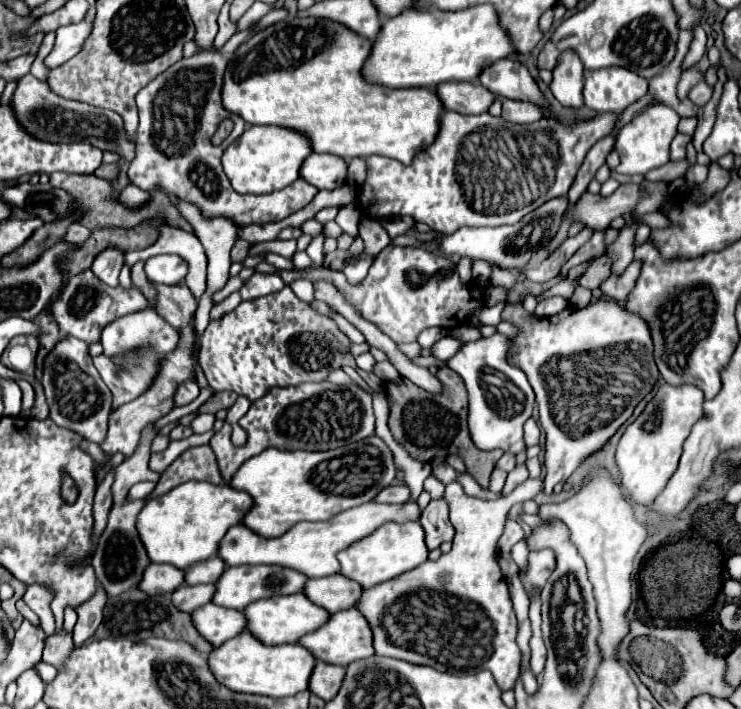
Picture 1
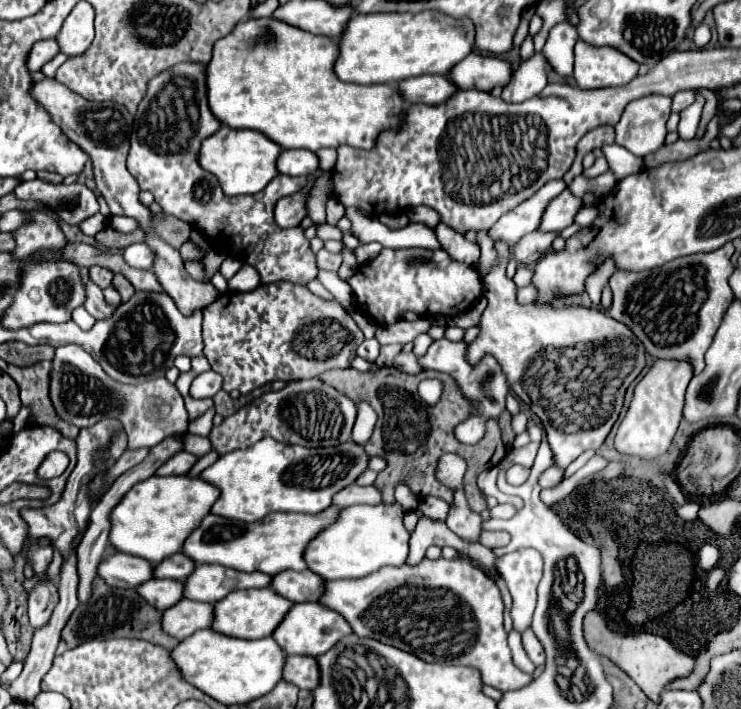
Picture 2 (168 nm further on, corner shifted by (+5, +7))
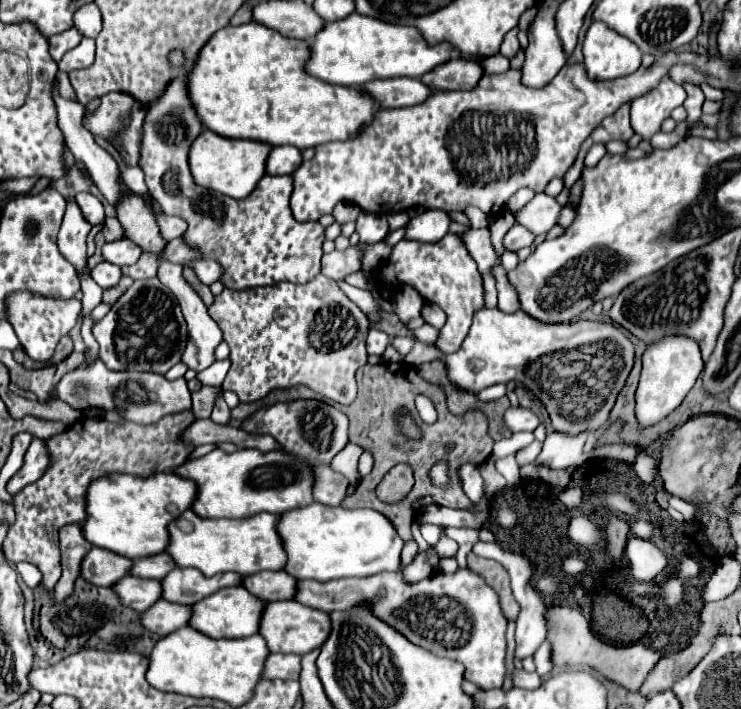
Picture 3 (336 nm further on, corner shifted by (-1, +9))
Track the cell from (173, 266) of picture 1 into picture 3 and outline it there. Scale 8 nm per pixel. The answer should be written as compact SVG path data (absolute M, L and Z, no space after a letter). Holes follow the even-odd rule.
M119 239L119 241L111 241L111 243L105 243L101 247L101 257L113 265L133 265L141 255L141 249L131 243L129 239Z

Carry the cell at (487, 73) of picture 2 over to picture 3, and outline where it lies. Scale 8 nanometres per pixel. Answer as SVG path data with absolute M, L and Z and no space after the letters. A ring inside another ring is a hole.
M455 59L441 63L435 71L427 71L421 79L433 91L455 91L455 89L471 89L483 77L483 69L475 59Z

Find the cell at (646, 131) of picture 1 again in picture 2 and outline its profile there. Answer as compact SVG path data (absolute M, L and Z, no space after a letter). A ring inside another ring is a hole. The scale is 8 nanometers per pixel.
M645 95L629 103L621 115L621 121L615 125L615 131L617 131L615 143L625 147L637 157L655 153L665 143L665 135L667 135L665 123L669 119L669 113L671 113L671 97L665 97L665 95Z

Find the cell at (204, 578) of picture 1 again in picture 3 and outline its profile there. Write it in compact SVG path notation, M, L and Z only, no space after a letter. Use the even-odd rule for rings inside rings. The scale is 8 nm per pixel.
M159 553L159 555L151 555L151 557L133 561L129 575L143 577L143 579L163 579L171 569L175 569L173 559L167 553Z

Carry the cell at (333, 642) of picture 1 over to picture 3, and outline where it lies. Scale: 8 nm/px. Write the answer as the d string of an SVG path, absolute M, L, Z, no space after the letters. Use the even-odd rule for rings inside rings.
M297 601L265 603L263 617L259 621L259 635L265 639L271 653L295 653L305 655L325 643L331 633L331 619L319 609L305 607Z

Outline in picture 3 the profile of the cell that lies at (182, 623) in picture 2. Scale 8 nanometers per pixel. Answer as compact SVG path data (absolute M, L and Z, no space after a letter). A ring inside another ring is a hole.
M163 599L155 603L155 607L151 607L147 613L141 613L143 627L161 637L179 627L185 627L189 623L189 617L191 617L191 607L179 603L167 603Z

